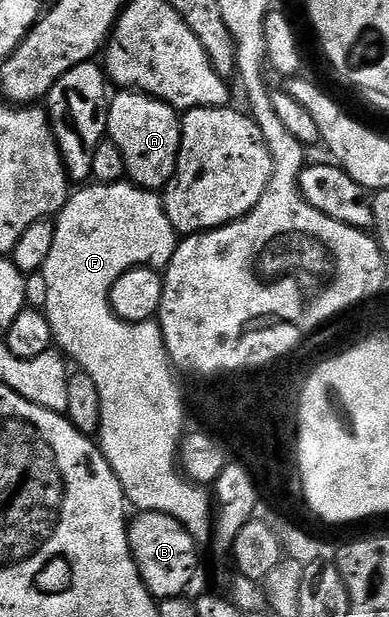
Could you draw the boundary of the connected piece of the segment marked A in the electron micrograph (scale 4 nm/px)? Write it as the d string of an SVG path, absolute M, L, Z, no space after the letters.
M124 88L116 93L111 95L108 104L107 137L118 148L118 152L122 152L127 177L135 185L143 186L144 189L153 192L163 191L176 171L176 157L180 151L181 115L169 102L164 102L158 97L153 97L135 88Z

